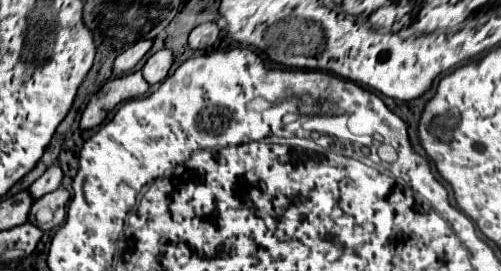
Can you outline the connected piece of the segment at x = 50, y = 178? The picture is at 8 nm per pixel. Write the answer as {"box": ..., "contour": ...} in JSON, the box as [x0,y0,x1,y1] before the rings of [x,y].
{"box":[30,164,64,198],"contour":[[[54,164],[54,166],[50,166],[32,186],[30,186],[30,194],[32,194],[32,198],[42,198],[44,194],[48,194],[48,192],[52,192],[52,190],[56,190],[58,186],[60,186],[60,182],[62,182],[62,178],[64,178],[64,172],[62,172],[62,168],[58,166],[58,164]]]}

